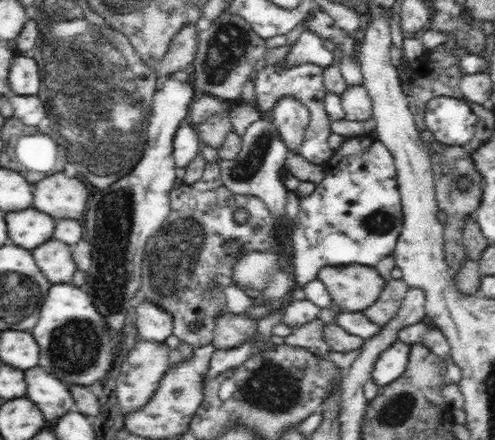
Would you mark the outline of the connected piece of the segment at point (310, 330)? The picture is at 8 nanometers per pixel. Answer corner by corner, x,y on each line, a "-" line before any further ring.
320,318
300,325
293,332
283,337
280,341
292,347
307,349
314,355
325,357
332,352
329,345
323,340
323,325
326,324

